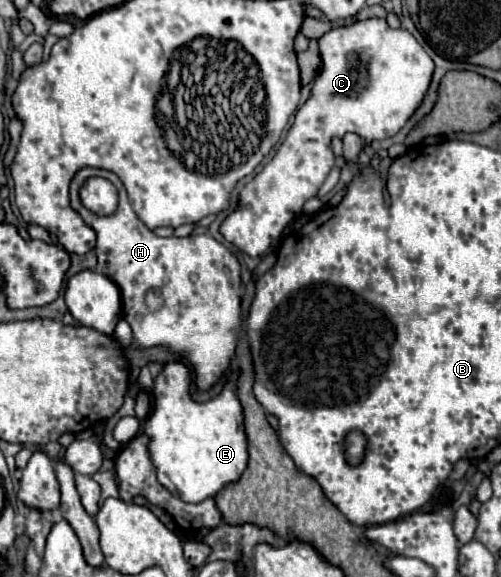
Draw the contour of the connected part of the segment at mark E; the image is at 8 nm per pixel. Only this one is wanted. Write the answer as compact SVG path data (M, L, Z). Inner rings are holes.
M184 362L166 364L154 382L154 388L152 388L154 410L144 424L144 432L150 438L148 450L156 466L158 482L166 490L170 490L174 496L182 498L184 502L202 502L206 498L214 498L226 484L238 482L238 478L246 470L246 462L248 462L246 434L242 430L242 406L238 398L234 398L234 378L238 378L238 374L232 374L224 390L216 398L204 404L190 400L190 380L192 378Z

